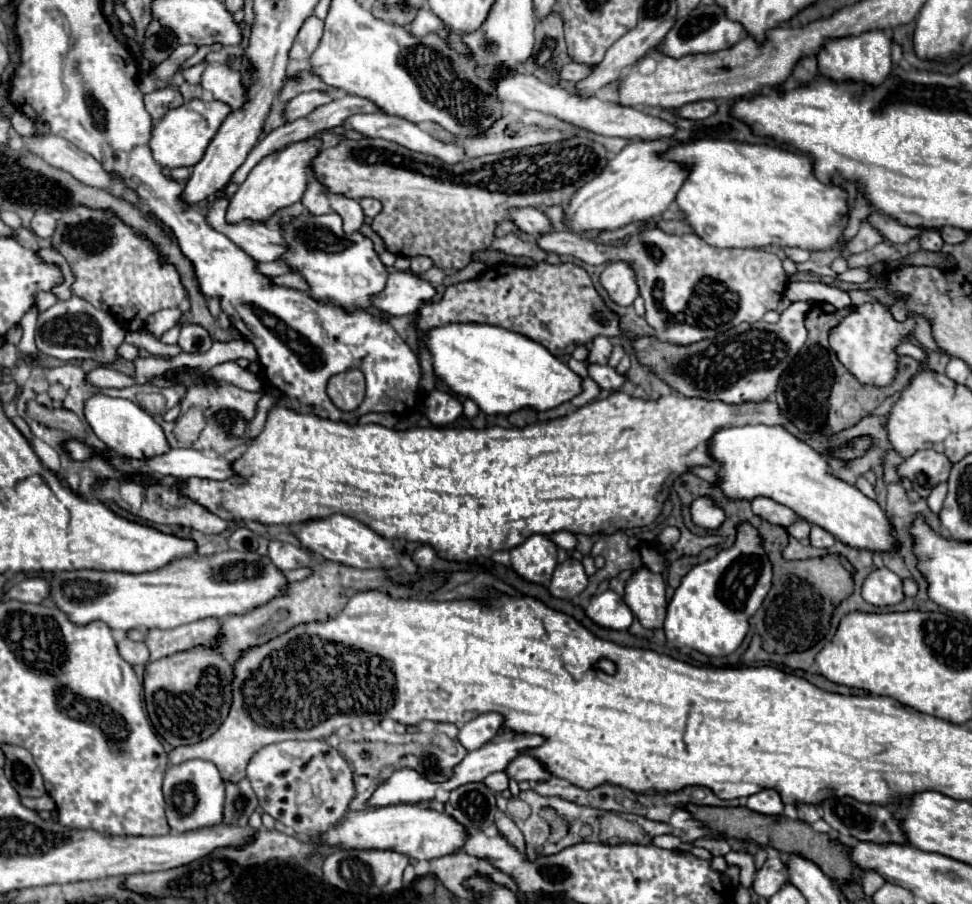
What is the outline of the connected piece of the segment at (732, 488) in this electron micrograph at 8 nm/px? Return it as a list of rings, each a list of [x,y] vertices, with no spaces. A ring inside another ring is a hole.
[[[765,424],[725,428],[711,438],[709,450],[719,462],[719,474],[723,478],[719,486],[725,496],[747,500],[767,496],[795,510],[799,518],[825,528],[851,548],[879,554],[899,552],[899,540],[893,536],[895,528],[879,504],[855,486],[829,474],[825,458],[785,428]]]

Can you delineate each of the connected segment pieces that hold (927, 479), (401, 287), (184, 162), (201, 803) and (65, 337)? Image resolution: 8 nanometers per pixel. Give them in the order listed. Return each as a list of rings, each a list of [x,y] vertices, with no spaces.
[[[919,450],[899,466],[899,474],[907,476],[913,482],[913,490],[921,498],[927,498],[937,484],[947,482],[951,466],[953,464],[945,454],[939,454],[935,450]]]
[[[391,272],[385,288],[371,298],[371,304],[387,316],[405,316],[405,314],[413,314],[423,302],[433,300],[433,296],[435,296],[435,290],[429,286],[427,280],[415,278],[409,272]]]
[[[191,100],[179,106],[177,110],[169,110],[169,114],[153,126],[153,136],[151,136],[151,150],[155,160],[165,166],[165,168],[177,168],[177,166],[195,166],[203,154],[213,136],[217,134],[219,126],[223,120],[231,114],[231,106],[225,102],[213,100],[213,102],[203,102],[203,100]]]
[[[189,760],[183,762],[181,766],[169,766],[169,770],[165,772],[163,794],[167,804],[165,808],[167,822],[173,832],[189,832],[221,824],[225,786],[219,776],[219,770],[211,762]]]
[[[73,296],[69,298],[69,302],[59,300],[47,312],[39,314],[35,342],[39,352],[51,358],[59,358],[65,362],[93,358],[101,364],[109,364],[115,360],[117,346],[123,342],[125,334],[127,334],[125,326],[113,314],[95,308],[93,304],[85,302],[79,296]]]

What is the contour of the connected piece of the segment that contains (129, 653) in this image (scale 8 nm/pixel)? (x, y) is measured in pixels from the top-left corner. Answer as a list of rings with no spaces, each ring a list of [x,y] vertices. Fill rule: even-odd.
[[[121,638],[117,642],[117,650],[121,654],[121,658],[125,658],[129,664],[145,664],[149,660],[149,650],[143,642],[133,642],[131,638]]]

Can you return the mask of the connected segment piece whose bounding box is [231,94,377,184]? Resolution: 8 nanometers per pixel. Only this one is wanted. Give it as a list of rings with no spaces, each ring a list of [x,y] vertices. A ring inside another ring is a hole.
[[[351,94],[339,96],[339,98],[335,98],[333,102],[329,102],[329,104],[325,104],[325,106],[319,106],[319,108],[313,110],[311,114],[307,114],[307,116],[295,120],[295,122],[289,122],[289,124],[285,124],[285,126],[273,130],[273,132],[267,134],[263,140],[259,140],[257,146],[255,146],[255,148],[251,150],[251,154],[247,156],[247,160],[241,164],[241,168],[233,174],[231,184],[241,184],[241,182],[247,178],[247,174],[251,172],[251,168],[257,166],[265,156],[275,154],[275,152],[281,152],[281,150],[285,150],[287,146],[291,146],[291,144],[295,144],[295,142],[299,142],[299,140],[311,138],[311,136],[315,136],[315,134],[319,134],[319,132],[323,132],[323,130],[333,130],[335,126],[343,126],[343,122],[345,122],[349,116],[353,116],[353,114],[367,114],[367,112],[375,112],[375,110],[377,110],[377,106],[373,106],[373,102],[369,102],[369,100],[365,100],[365,98],[351,96]]]

